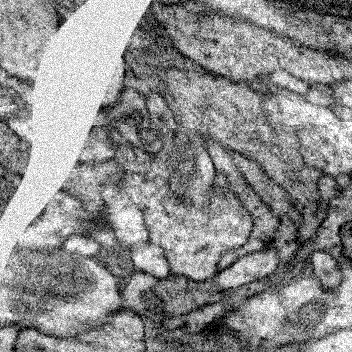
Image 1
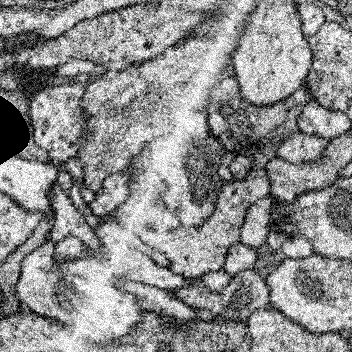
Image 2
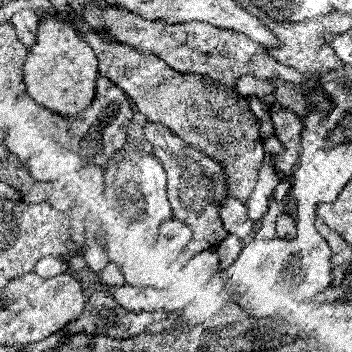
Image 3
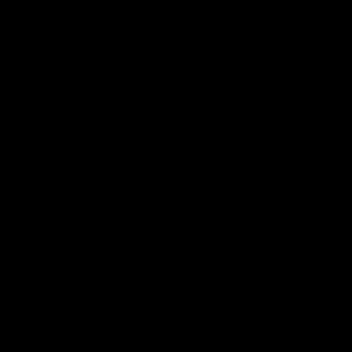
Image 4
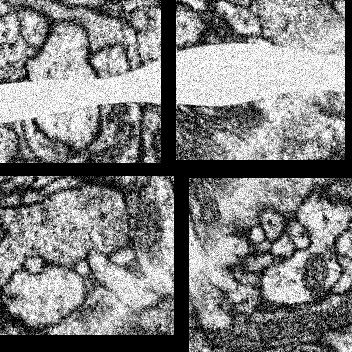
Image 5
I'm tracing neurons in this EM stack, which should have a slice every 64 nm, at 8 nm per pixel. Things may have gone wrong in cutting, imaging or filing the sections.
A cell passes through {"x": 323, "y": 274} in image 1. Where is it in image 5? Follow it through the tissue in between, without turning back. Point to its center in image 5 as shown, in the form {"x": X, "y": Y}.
{"x": 299, "y": 235}

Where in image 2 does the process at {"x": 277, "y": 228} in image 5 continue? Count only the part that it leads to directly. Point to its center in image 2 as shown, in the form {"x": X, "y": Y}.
{"x": 112, "y": 192}

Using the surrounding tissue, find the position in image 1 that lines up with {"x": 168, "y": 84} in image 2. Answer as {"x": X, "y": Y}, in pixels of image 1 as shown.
{"x": 192, "y": 97}

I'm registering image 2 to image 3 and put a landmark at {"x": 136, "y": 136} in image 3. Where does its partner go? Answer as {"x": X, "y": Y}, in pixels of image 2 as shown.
{"x": 193, "y": 129}

